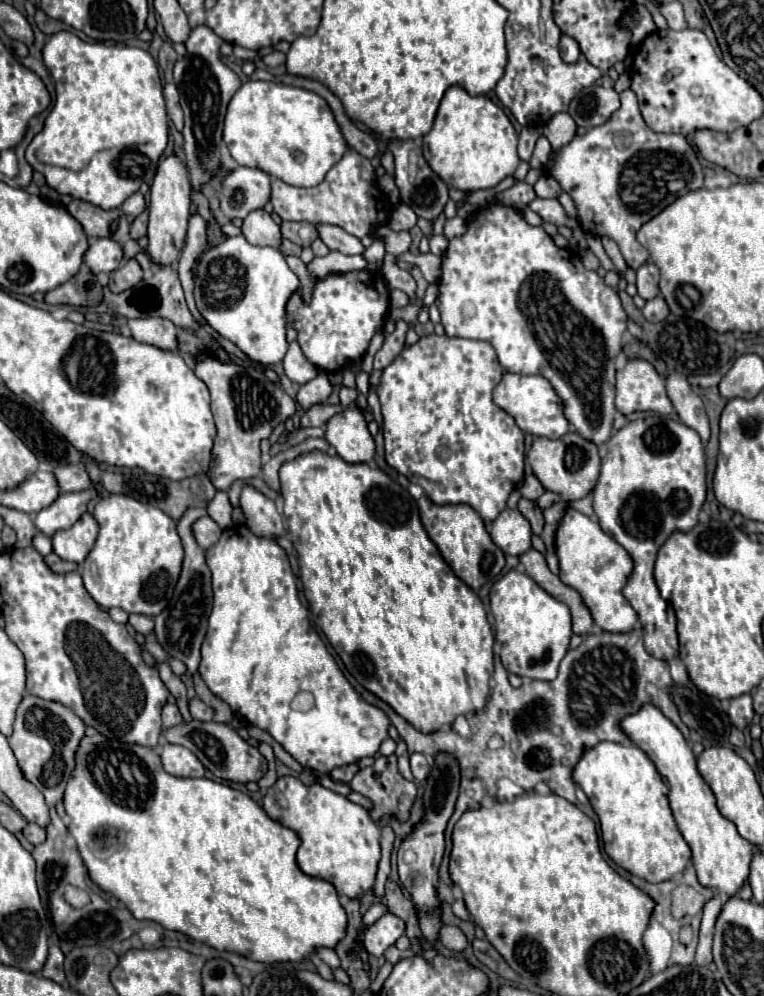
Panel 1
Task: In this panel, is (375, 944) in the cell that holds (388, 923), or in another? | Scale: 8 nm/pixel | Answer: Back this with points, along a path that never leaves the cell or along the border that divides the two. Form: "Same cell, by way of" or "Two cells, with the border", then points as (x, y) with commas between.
Same cell, by way of (380, 925)

